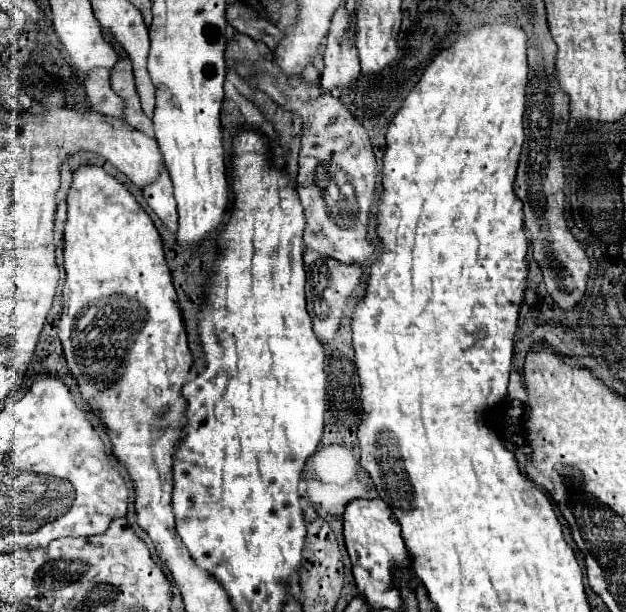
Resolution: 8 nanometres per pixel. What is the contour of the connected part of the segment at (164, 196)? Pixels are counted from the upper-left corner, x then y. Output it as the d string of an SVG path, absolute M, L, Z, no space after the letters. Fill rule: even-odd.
M161 171L161 177L143 189L143 197L149 203L149 207L157 213L157 217L163 221L163 225L175 233L177 231L177 205L173 199L173 185L167 175L167 171Z

